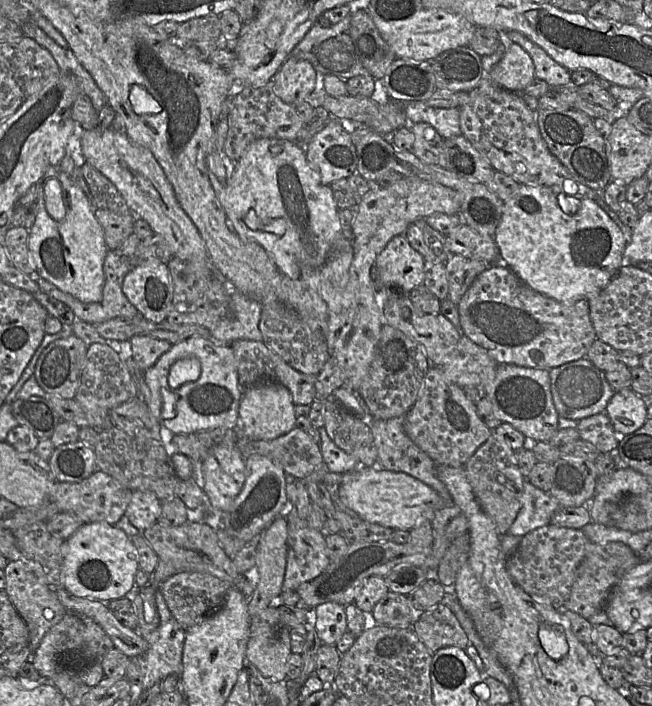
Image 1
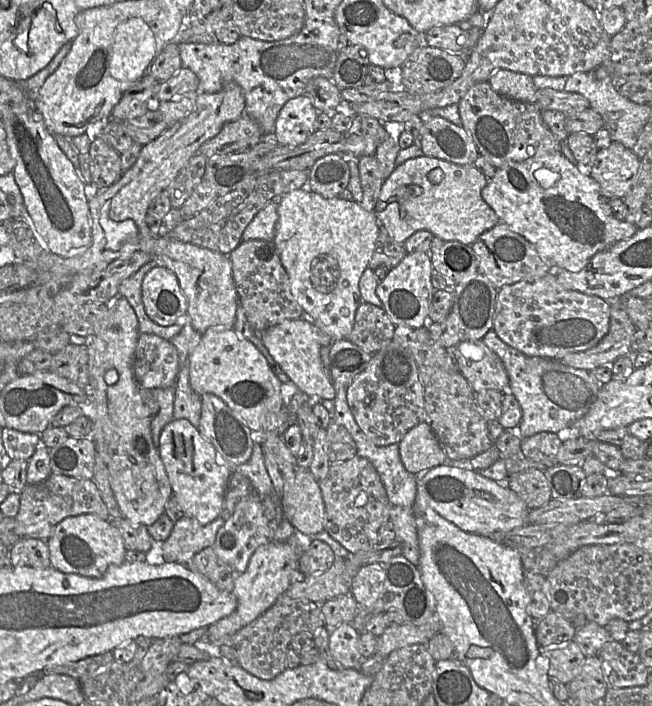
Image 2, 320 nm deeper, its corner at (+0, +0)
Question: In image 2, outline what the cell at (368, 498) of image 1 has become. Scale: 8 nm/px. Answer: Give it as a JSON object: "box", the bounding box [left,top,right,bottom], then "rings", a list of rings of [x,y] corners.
{"box":[414,464,530,536],"rings":[[[444,464],[423,473],[417,481],[414,503],[416,518],[423,516],[427,508],[435,510],[461,530],[483,536],[493,532],[508,532],[528,524],[530,511],[506,483],[496,482],[473,470]]]}

